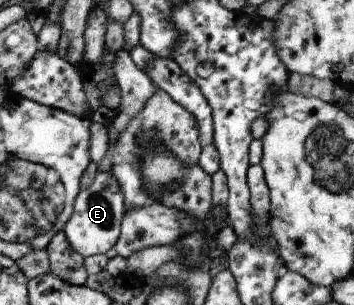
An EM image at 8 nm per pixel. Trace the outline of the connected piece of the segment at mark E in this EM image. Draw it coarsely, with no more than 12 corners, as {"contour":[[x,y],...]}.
{"contour":[[111,173],[75,196],[62,229],[86,258],[114,247],[125,210]]}

